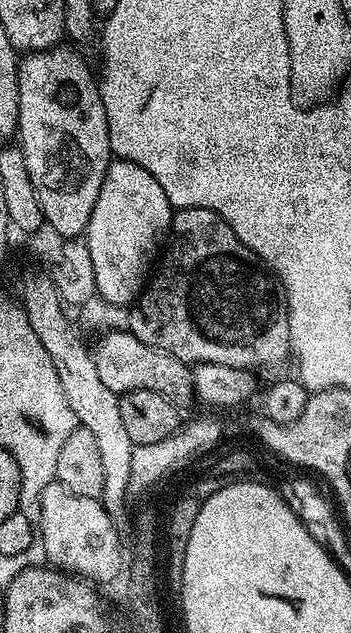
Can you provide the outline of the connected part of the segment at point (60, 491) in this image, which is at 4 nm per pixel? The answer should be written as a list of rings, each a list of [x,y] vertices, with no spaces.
[[[55,480],[41,496],[41,518],[36,524],[49,565],[92,582],[112,582],[119,574],[121,577],[124,560],[122,564],[117,525],[97,497],[76,495]]]

